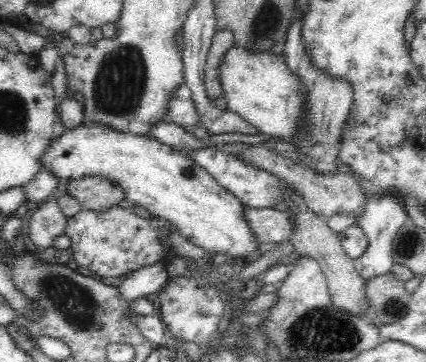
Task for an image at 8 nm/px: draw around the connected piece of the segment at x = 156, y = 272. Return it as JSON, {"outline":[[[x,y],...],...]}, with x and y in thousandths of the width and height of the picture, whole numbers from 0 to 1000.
{"outline":[[[378,724],[357,727],[310,749],[286,776],[272,776],[282,823],[310,831],[322,820],[366,815],[369,801],[394,773],[390,738]]]}

